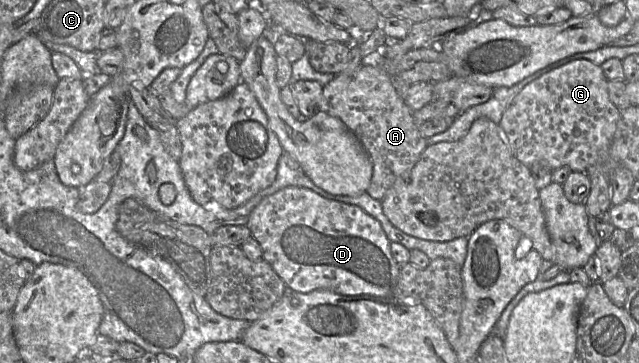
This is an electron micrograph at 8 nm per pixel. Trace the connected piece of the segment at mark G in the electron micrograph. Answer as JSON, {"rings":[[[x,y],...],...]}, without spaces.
{"rings":[[[579,59],[571,61],[555,70],[552,70],[526,85],[508,105],[507,109],[503,113],[499,126],[503,130],[508,140],[513,155],[529,169],[532,164],[540,163],[544,166],[549,167],[551,170],[555,170],[563,166],[568,166],[572,171],[586,173],[589,167],[597,163],[601,163],[606,159],[619,117],[620,111],[616,108],[616,106],[611,102],[609,98],[607,91],[607,79],[603,75],[601,67],[588,60]]]}

